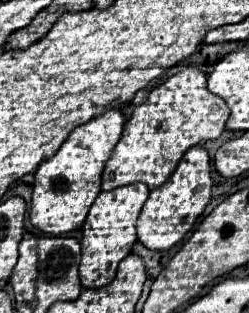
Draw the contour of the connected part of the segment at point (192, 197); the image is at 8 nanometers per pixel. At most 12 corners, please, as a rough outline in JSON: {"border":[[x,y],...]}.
{"border":[[196,145],[150,191],[140,243],[168,251],[210,203],[210,157]]}

